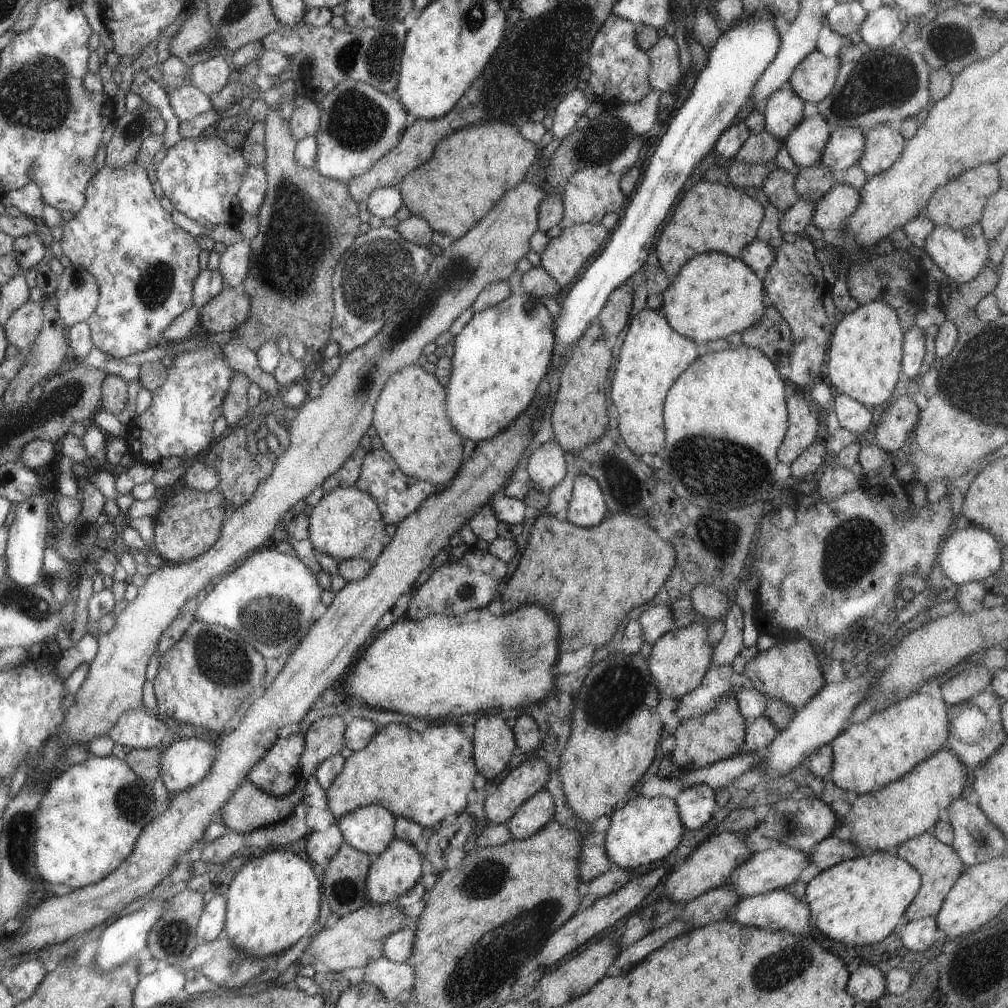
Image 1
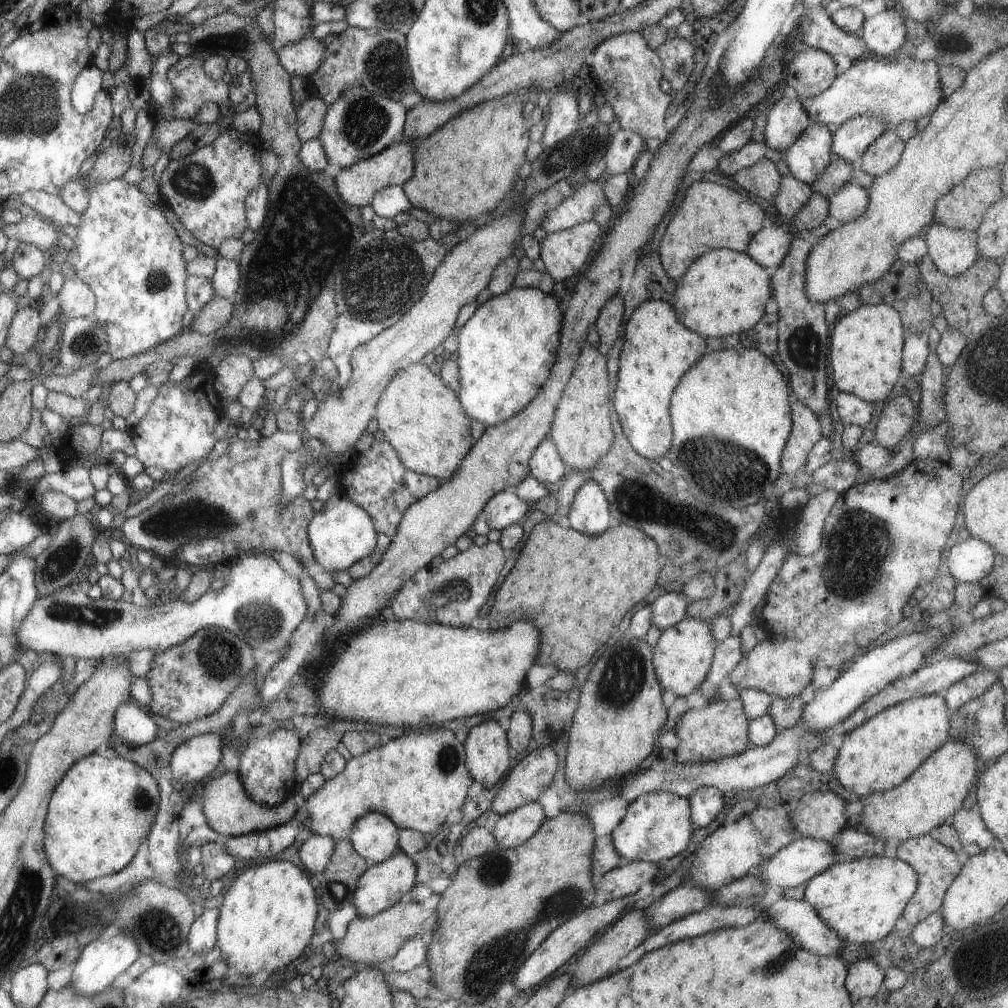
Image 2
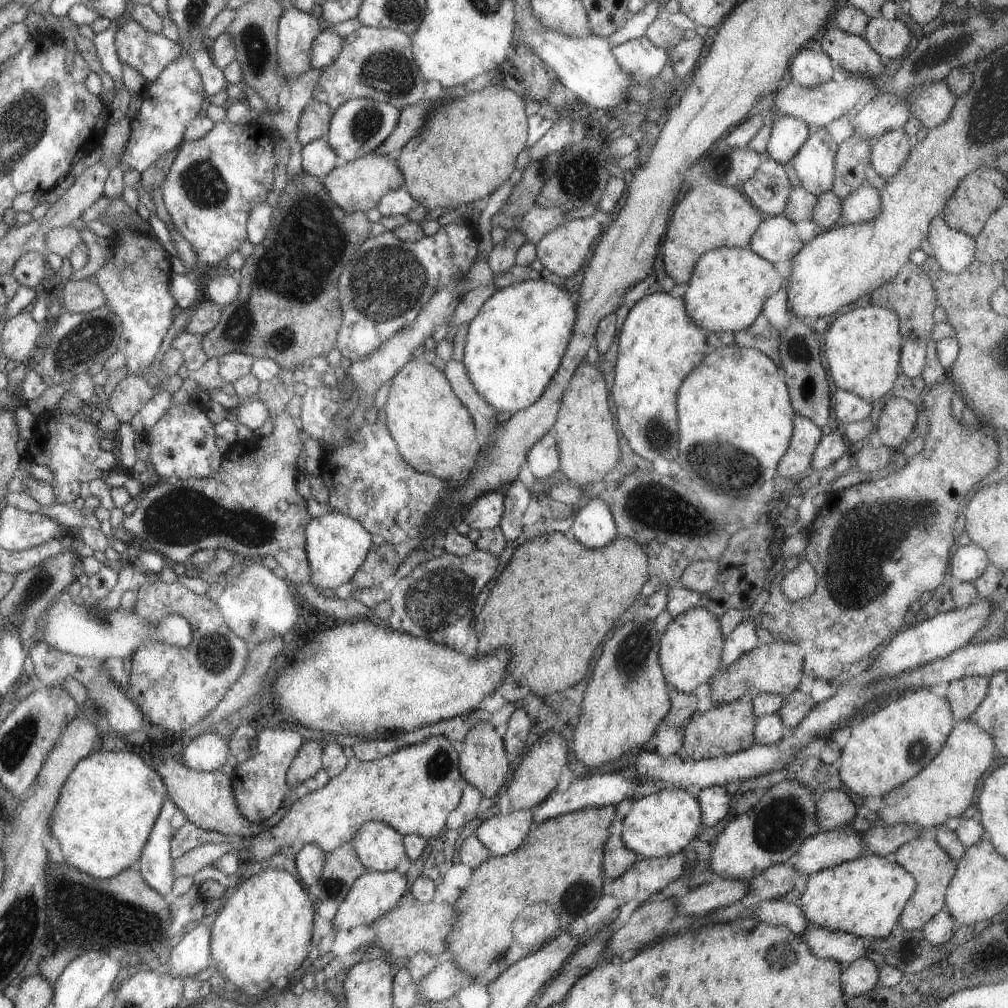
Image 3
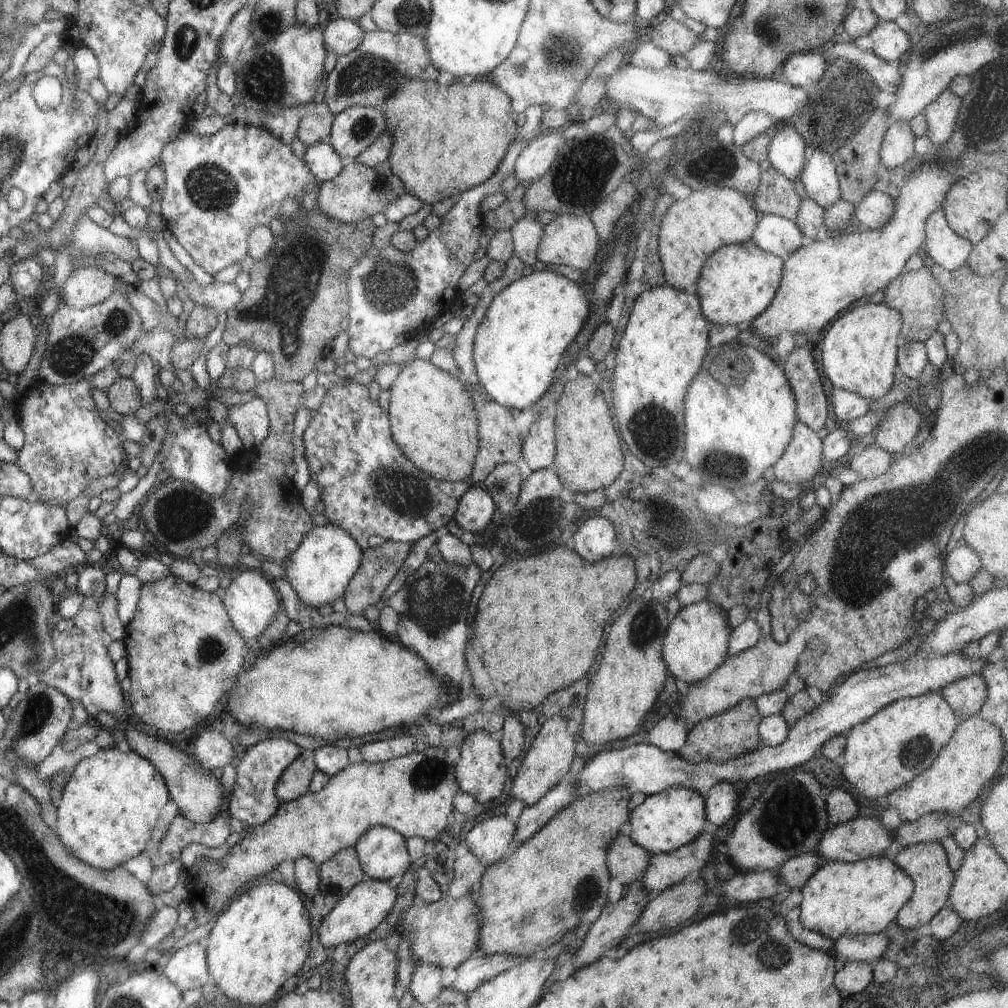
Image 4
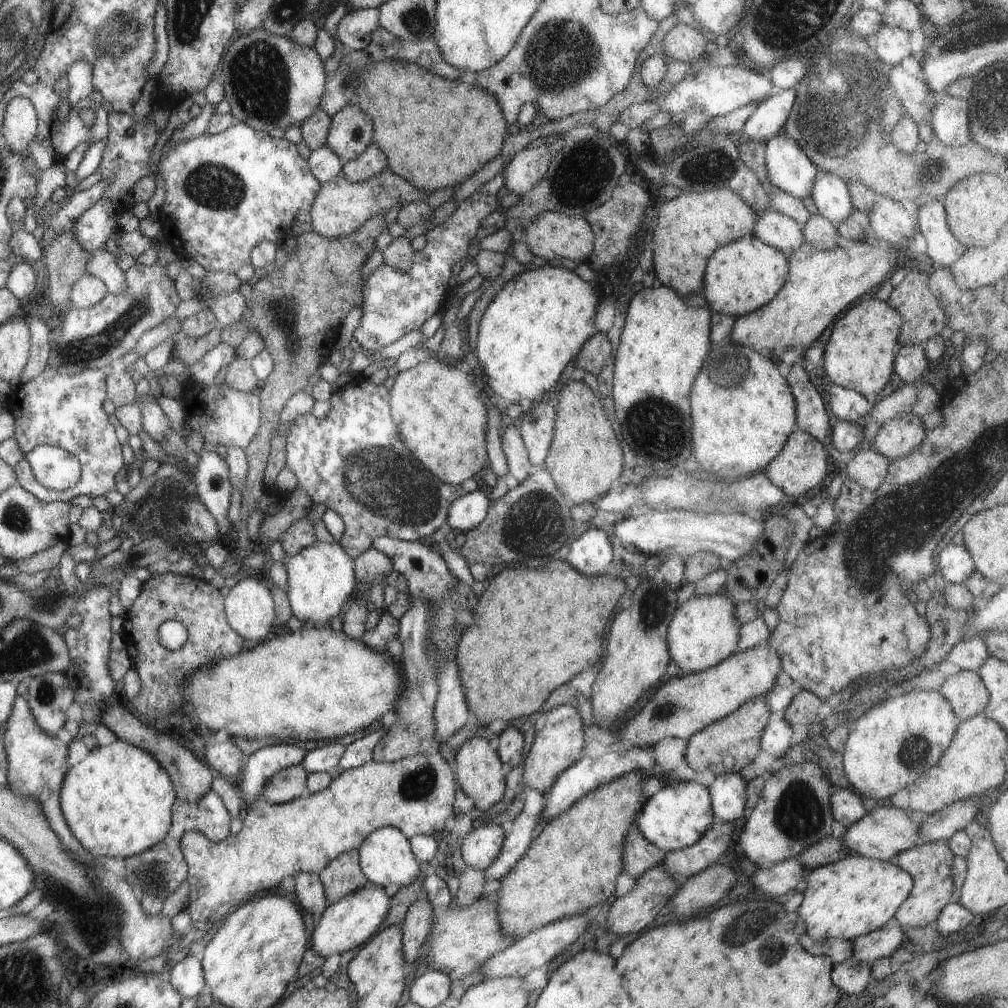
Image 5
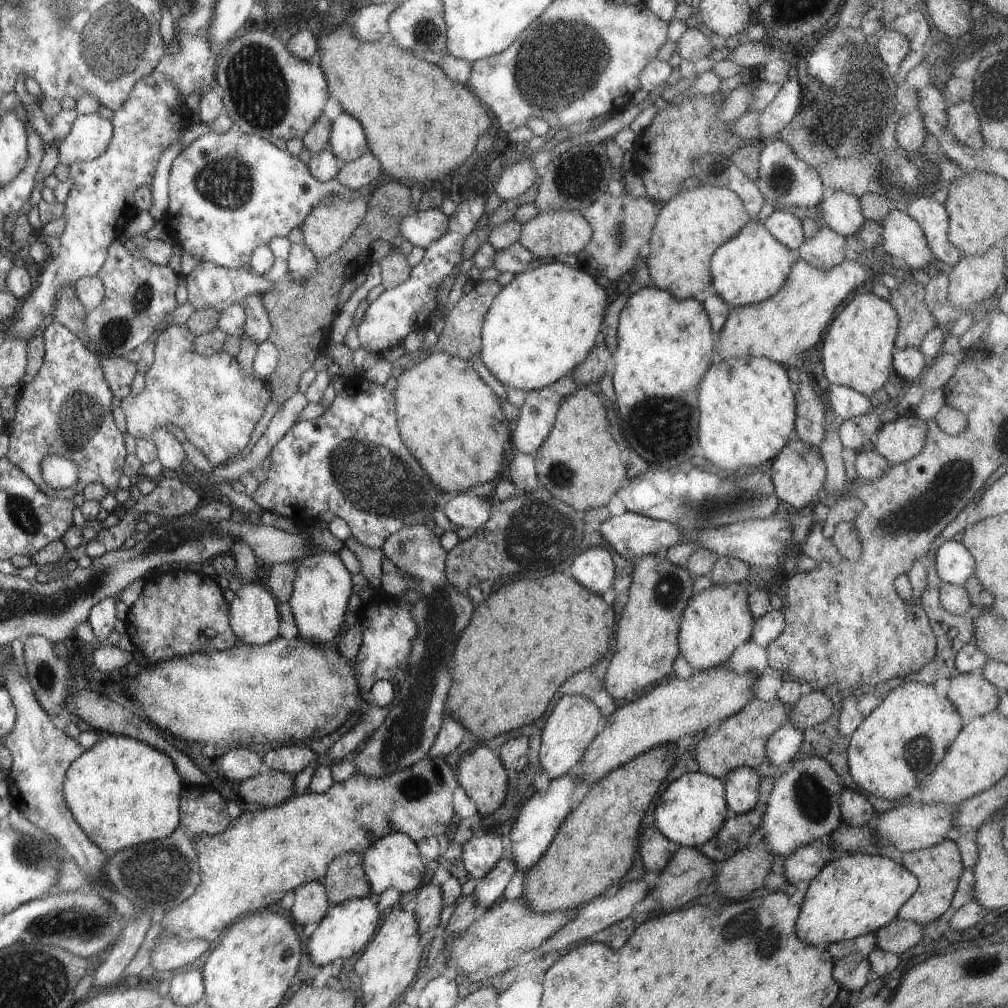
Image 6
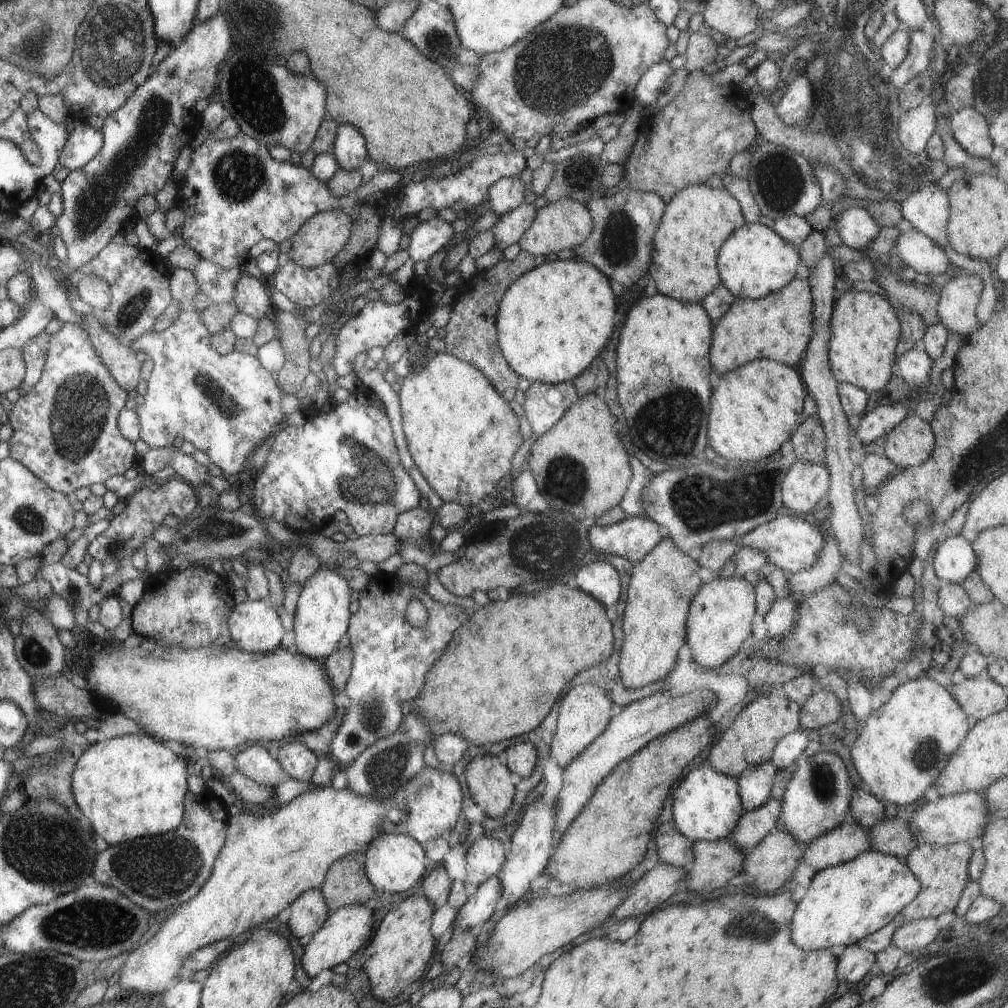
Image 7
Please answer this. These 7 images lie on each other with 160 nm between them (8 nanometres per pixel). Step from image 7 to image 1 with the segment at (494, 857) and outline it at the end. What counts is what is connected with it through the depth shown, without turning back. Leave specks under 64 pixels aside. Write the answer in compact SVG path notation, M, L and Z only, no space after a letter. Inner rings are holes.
M541 788L504 824L511 834L511 839L525 839L552 821L554 814L553 798L545 788Z

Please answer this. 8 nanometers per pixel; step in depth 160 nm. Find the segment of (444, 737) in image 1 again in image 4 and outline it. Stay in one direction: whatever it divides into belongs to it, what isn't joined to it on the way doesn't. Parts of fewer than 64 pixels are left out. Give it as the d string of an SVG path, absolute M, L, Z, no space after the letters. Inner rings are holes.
M426 747L423 751L411 751L406 755L399 756L399 758L395 757L393 759L389 759L382 763L369 763L367 761L361 761L360 763L349 763L344 769L341 769L337 774L329 777L328 781L325 783L321 790L318 790L315 793L307 792L302 794L299 798L293 799L290 802L281 803L275 810L275 812L260 825L246 828L245 834L239 838L239 840L231 846L226 854L216 861L211 861L209 859L204 859L205 857L197 857L197 861L201 861L200 865L196 869L197 878L191 878L191 882L189 884L193 884L191 888L189 888L189 894L191 894L191 900L193 900L193 896L195 896L195 900L193 900L193 915L192 917L195 919L197 925L205 924L205 922L209 922L209 920L213 920L215 916L222 912L224 909L223 904L229 900L229 898L233 898L235 896L235 892L241 888L241 886L245 886L251 878L257 878L257 876L263 876L268 872L271 872L274 868L277 868L283 861L291 861L295 862L298 858L307 857L309 860L314 862L317 866L321 863L324 863L326 860L330 859L336 852L340 850L346 849L347 847L352 847L357 839L369 830L369 828L375 825L382 825L384 827L388 827L393 829L394 831L401 834L401 836L405 839L410 837L421 837L430 844L432 843L437 836L439 836L440 832L445 828L449 816L448 814L453 810L452 808L452 798L456 793L456 789L458 788L456 784L456 780L454 777L454 765L449 761L447 756L445 755L445 749L441 747Z

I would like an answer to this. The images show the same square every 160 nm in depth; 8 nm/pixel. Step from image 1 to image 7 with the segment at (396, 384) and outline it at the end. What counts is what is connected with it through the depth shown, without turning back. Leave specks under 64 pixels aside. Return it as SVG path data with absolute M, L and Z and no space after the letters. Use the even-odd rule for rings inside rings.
M445 351L435 353L433 357L429 357L428 359L429 360L426 361L417 361L412 369L409 370L407 376L399 380L400 388L397 396L401 415L401 429L406 440L406 447L415 466L417 466L417 470L422 474L427 484L431 487L431 490L433 490L444 503L457 503L475 511L477 502L481 502L483 498L489 496L491 490L505 474L512 473L509 460L511 460L511 456L515 454L515 451L521 446L521 442L523 442L518 428L519 417L511 411L508 402L504 401L500 394L497 394L497 391L489 384L485 375L481 374L474 366L471 366L461 359L455 358L453 355L447 354ZM459 484L465 484L467 490L460 492Z

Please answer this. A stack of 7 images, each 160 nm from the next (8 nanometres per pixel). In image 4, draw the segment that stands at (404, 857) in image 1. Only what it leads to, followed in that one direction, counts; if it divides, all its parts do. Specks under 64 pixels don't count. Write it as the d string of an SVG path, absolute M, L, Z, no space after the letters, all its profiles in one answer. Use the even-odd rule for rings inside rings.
M365 877L359 881L337 904L321 919L317 927L318 941L324 947L334 947L351 940L371 936L374 928L384 920L396 898L395 889L388 881L378 881Z

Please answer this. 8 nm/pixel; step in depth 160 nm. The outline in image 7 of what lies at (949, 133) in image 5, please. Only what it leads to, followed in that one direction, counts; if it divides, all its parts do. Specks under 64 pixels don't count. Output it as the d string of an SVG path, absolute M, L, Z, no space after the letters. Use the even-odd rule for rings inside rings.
M973 106L953 111L949 128L954 141L971 156L987 159L993 144L988 138L986 120Z

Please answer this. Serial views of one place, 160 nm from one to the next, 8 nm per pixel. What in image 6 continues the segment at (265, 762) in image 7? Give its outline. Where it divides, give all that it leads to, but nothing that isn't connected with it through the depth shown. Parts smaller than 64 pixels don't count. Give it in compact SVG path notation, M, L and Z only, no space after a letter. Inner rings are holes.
M246 747L232 748L215 758L215 765L225 781L241 782L265 772L261 756Z

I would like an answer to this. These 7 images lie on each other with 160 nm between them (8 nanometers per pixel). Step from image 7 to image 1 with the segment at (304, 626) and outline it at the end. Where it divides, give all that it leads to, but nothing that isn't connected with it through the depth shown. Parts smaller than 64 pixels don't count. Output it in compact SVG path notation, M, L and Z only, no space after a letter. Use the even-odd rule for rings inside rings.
M335 486L329 492L323 493L317 504L311 508L308 517L307 540L309 540L314 550L332 557L335 561L363 559L367 560L369 564L373 564L389 539L385 533L385 524L381 520L373 498L369 494L357 490L355 486Z

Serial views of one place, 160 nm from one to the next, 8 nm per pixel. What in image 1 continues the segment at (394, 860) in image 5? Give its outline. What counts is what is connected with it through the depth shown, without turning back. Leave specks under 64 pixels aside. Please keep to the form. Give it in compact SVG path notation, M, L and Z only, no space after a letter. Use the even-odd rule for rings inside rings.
M377 804L359 806L335 821L343 843L354 850L379 855L394 838L393 817Z

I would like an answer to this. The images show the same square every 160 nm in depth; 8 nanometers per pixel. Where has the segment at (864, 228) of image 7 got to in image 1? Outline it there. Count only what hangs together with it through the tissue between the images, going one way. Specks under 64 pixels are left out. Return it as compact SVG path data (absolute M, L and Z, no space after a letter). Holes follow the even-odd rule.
M819 113L803 117L782 142L799 170L817 165L830 135L827 126L826 120Z

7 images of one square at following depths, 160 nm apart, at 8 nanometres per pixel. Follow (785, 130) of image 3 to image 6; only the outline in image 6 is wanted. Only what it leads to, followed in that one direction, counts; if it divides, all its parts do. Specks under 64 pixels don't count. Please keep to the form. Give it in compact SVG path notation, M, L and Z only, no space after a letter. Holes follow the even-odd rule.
M772 138L771 141L761 146L758 173L753 181L763 197L764 204L771 204L774 210L785 206L807 207L819 204L825 188L821 185L817 171L797 158L781 139Z

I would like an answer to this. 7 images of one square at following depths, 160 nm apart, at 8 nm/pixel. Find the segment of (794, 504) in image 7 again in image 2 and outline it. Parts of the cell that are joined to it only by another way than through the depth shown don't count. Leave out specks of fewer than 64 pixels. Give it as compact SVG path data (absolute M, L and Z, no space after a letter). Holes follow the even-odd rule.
M801 401L790 404L790 433L780 456L780 472L793 474L805 464L810 448L823 434L818 418Z

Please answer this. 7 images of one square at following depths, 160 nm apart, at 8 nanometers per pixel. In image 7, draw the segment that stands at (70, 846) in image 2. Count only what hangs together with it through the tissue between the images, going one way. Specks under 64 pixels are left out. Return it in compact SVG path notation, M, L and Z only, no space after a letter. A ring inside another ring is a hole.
M126 734L88 745L77 758L70 774L70 791L92 832L107 844L116 845L134 838L152 837L175 830L183 818L187 779L185 761L166 744L153 740L149 735Z

